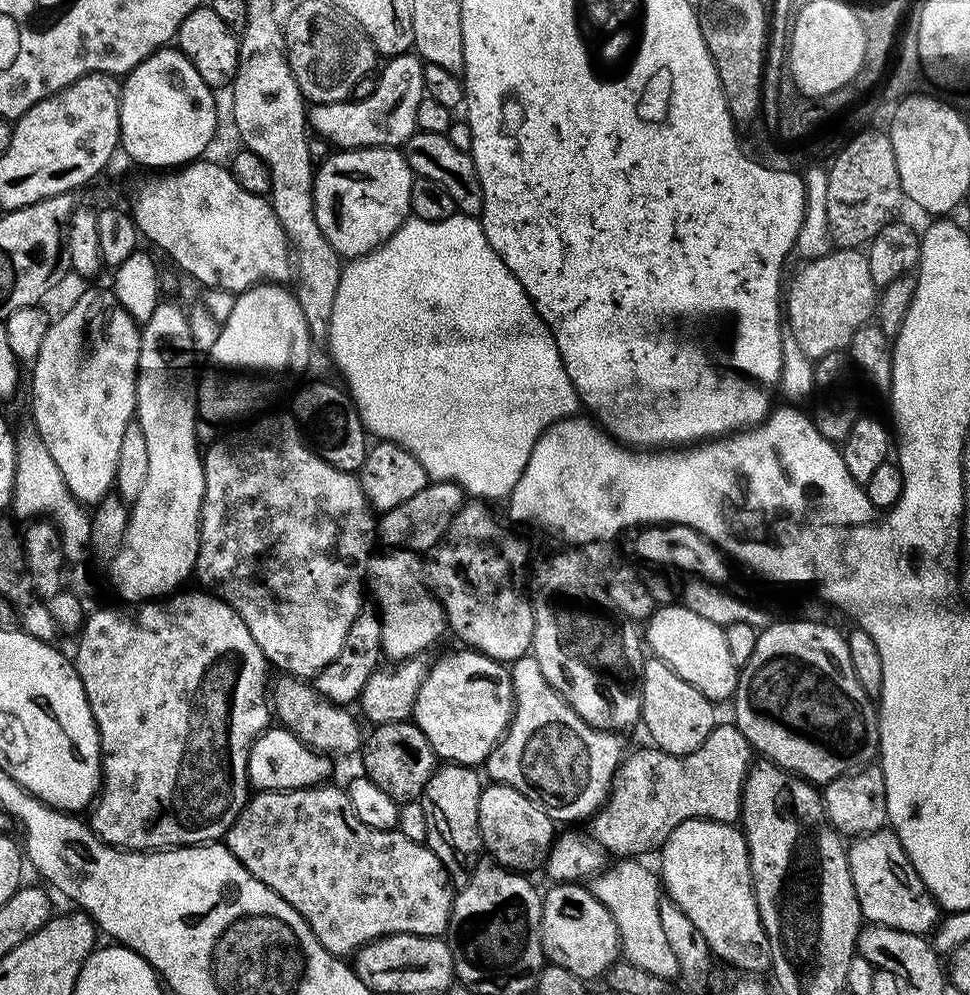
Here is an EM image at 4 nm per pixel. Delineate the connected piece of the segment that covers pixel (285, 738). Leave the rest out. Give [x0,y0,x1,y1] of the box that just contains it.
[248,726,333,792]

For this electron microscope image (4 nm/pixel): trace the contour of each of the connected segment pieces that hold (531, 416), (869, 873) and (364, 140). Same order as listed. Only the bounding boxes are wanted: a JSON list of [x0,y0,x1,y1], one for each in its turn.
[[326,214,578,502],[846,826,942,936],[307,54,426,150]]

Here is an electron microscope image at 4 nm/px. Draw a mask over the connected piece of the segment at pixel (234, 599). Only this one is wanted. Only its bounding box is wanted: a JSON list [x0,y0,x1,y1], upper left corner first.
[202,411,378,678]

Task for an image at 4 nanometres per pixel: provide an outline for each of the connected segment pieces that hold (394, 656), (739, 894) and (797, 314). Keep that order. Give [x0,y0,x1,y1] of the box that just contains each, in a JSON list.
[[374,550,446,662],[658,820,772,974],[786,248,878,362]]

